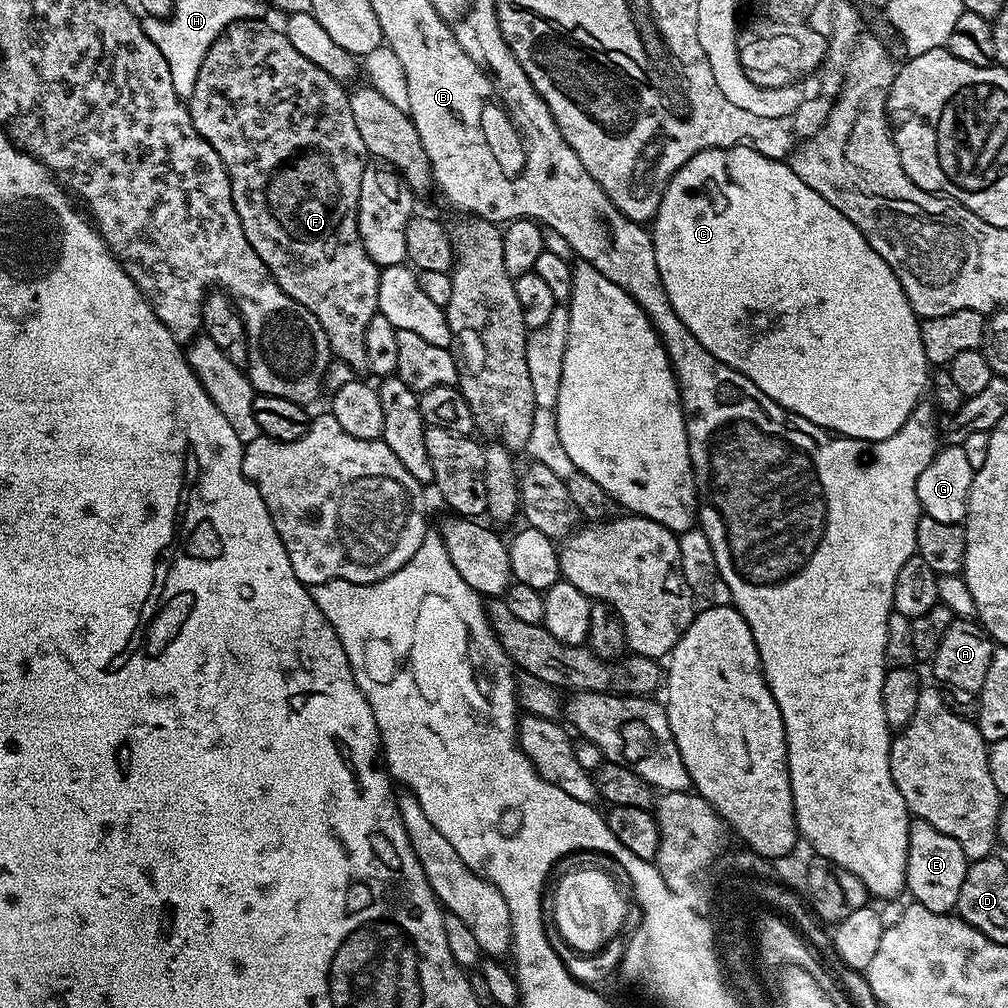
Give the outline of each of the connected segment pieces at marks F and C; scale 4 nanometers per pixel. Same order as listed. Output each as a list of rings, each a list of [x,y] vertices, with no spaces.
[[[265,19],[239,20],[232,23],[220,35],[210,50],[207,51],[203,65],[199,68],[198,79],[194,84],[194,91],[187,99],[188,113],[194,128],[198,130],[200,137],[214,148],[226,166],[228,177],[231,180],[231,198],[234,200],[234,210],[238,213],[239,221],[242,222],[242,230],[248,235],[248,241],[253,250],[262,258],[262,262],[272,271],[272,277],[278,282],[278,286],[286,293],[290,294],[318,322],[322,322],[322,330],[326,330],[328,345],[332,348],[333,357],[347,364],[354,369],[357,374],[368,372],[368,359],[366,358],[366,328],[370,326],[370,318],[378,314],[378,282],[380,281],[379,264],[376,264],[366,252],[366,246],[360,237],[358,230],[358,198],[360,197],[360,187],[362,186],[362,170],[369,156],[377,160],[389,163],[388,156],[388,124],[390,120],[386,114],[386,104],[390,102],[369,84],[362,84],[350,96],[344,93],[345,85],[339,80],[330,78],[326,70],[314,66],[310,58],[302,58],[294,46],[285,38],[283,31],[279,27],[271,28]]]
[[[747,144],[696,152],[694,158],[690,158],[690,162],[682,165],[670,178],[656,218],[651,221],[650,235],[658,274],[662,274],[662,286],[670,306],[674,306],[674,314],[682,318],[686,330],[690,330],[690,334],[694,334],[694,338],[698,338],[698,342],[718,358],[718,362],[726,362],[726,366],[746,374],[746,378],[750,378],[766,398],[820,428],[838,436],[848,436],[851,440],[885,440],[912,417],[912,411],[921,403],[923,396],[920,395],[923,392],[925,395],[930,384],[930,365],[920,333],[921,317],[910,306],[894,270],[890,270],[870,242],[866,242],[862,230],[858,230],[846,214],[834,210],[818,190],[810,190],[810,186],[794,174],[791,163],[766,158],[766,154],[758,154],[758,150]]]

